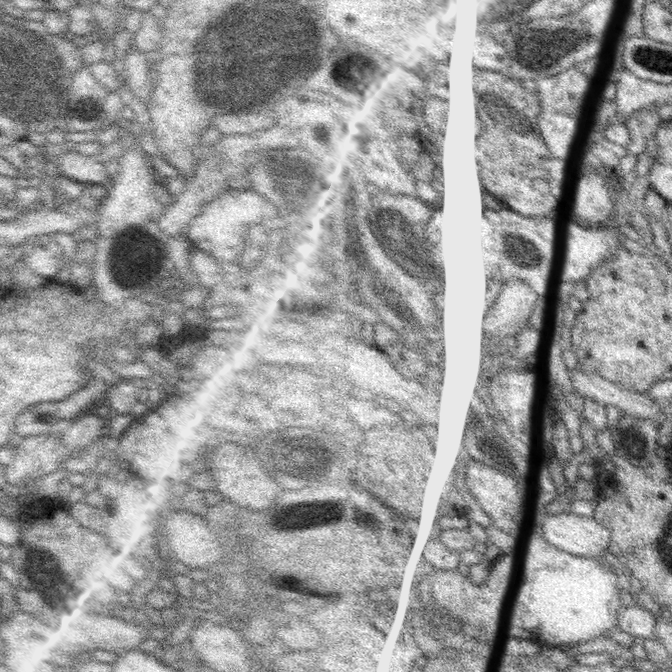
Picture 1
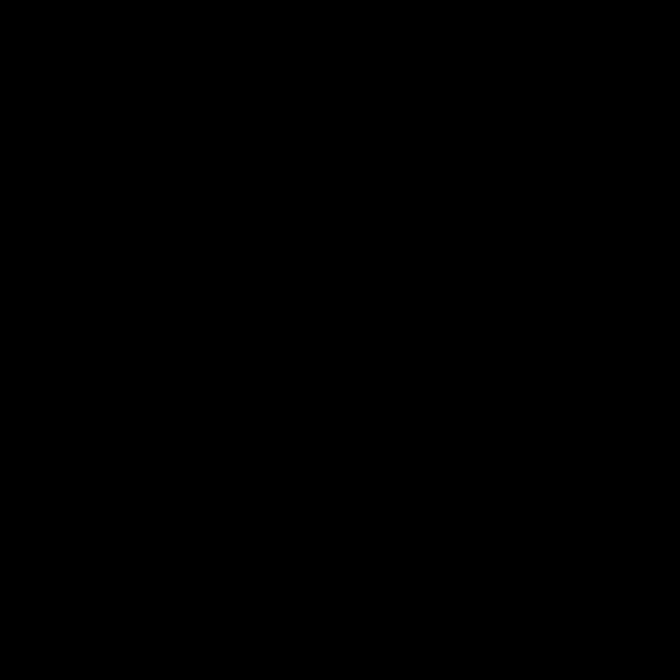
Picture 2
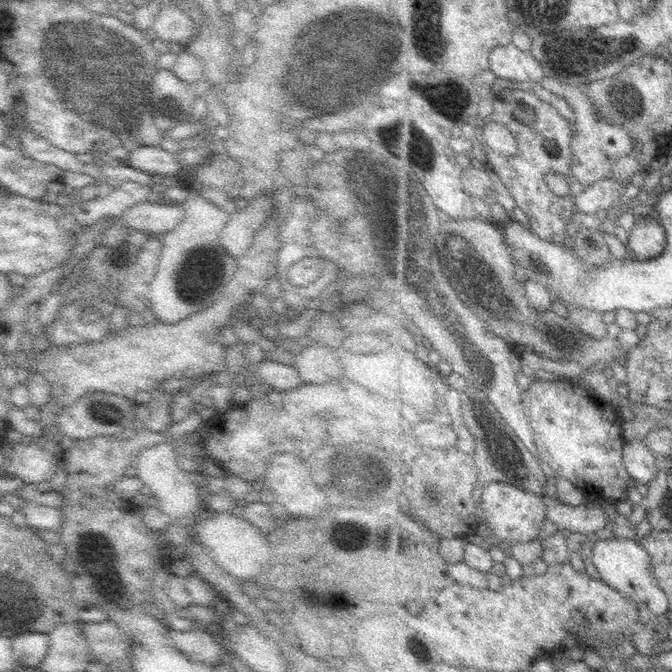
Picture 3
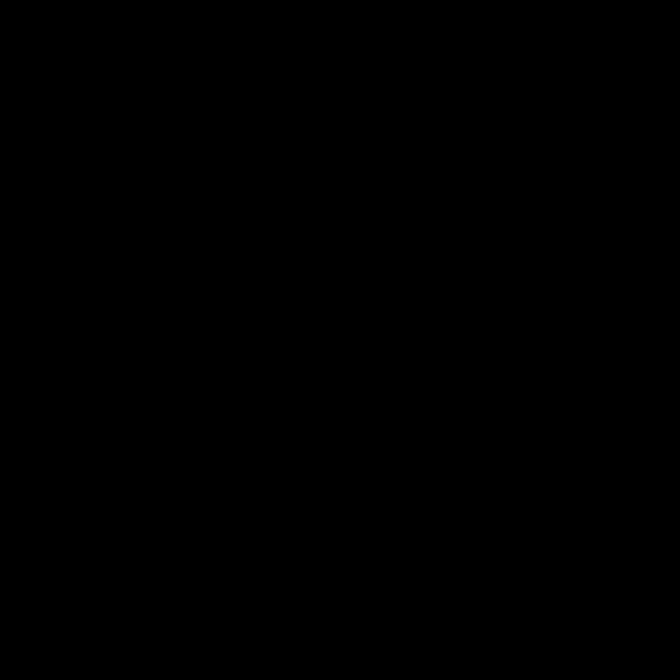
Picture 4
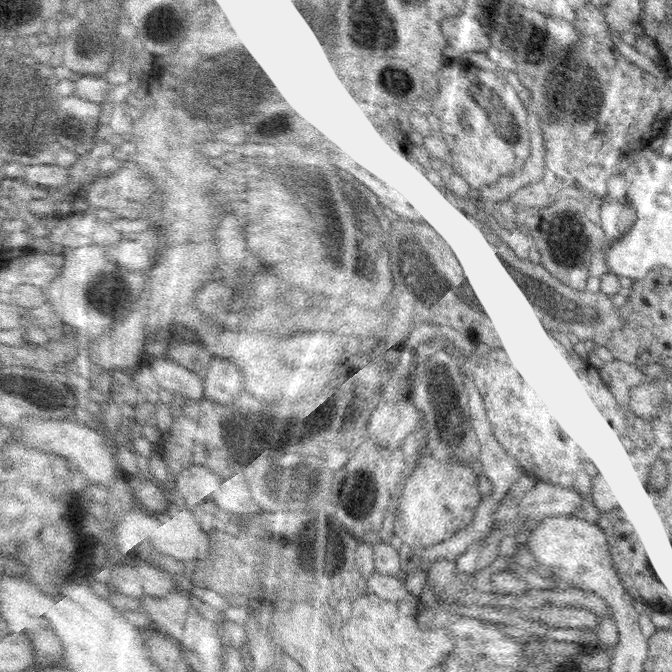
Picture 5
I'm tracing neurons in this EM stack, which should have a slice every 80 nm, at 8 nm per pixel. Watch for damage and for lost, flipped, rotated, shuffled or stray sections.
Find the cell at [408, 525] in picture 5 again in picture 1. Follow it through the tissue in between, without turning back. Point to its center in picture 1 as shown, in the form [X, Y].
[496, 493]

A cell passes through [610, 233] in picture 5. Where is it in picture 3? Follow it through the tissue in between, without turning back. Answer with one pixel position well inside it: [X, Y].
[648, 241]

